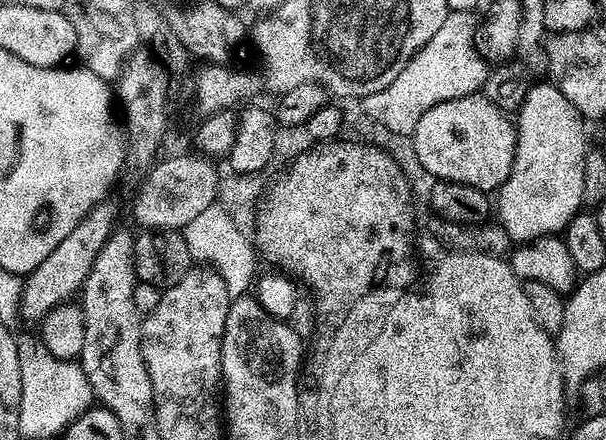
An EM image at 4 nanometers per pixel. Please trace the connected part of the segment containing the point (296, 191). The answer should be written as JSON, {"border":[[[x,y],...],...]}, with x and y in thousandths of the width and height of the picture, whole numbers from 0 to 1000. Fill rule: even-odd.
{"border":[[[553,318],[545,327],[526,327],[512,341],[502,343],[492,359],[465,391],[460,407],[446,416],[437,448],[426,468],[422,491],[422,523],[417,530],[417,557],[424,570],[426,584],[442,595],[442,607],[459,609],[465,620],[479,627],[482,634],[502,641],[513,657],[513,668],[520,675],[520,705],[526,716],[520,723],[518,766],[510,777],[510,805],[526,805],[526,786],[540,777],[540,768],[530,768],[523,759],[540,759],[553,741],[553,720],[566,714],[573,705],[573,686],[586,686],[599,659],[606,659],[607,645],[616,645],[622,627],[635,627],[647,611],[645,595],[658,595],[678,568],[678,550],[672,539],[678,532],[678,441],[682,443],[680,423],[672,416],[672,402],[662,391],[642,352],[632,341],[624,341],[619,332],[609,332],[602,323],[576,323],[571,318]]]}

